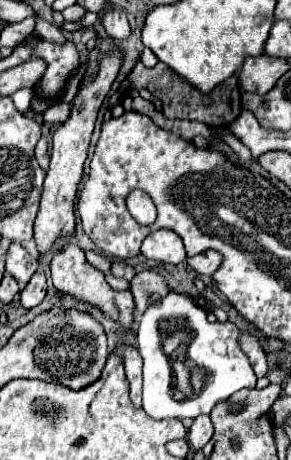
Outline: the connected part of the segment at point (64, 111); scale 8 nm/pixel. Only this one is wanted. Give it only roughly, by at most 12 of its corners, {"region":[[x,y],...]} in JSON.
{"region":[[56,103],[44,113],[46,121],[64,123],[70,103]]}

